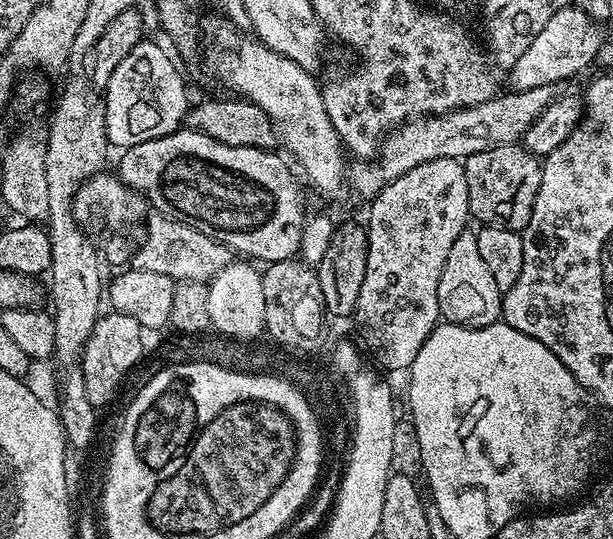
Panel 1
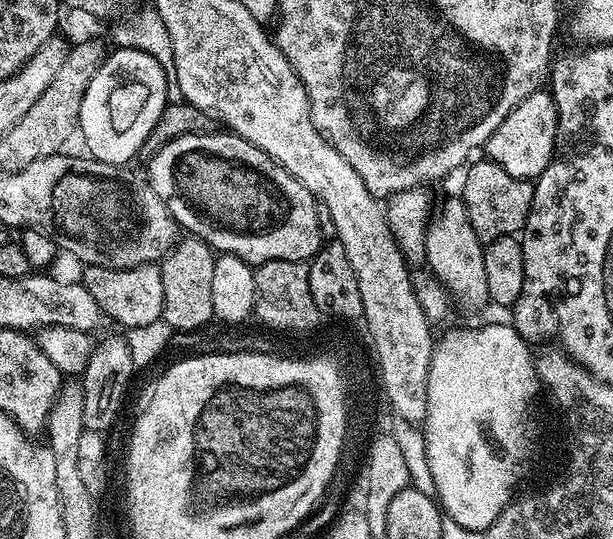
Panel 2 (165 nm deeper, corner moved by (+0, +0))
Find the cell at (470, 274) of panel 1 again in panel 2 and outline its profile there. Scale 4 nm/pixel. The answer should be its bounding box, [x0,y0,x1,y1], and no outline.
[424,199,489,308]

